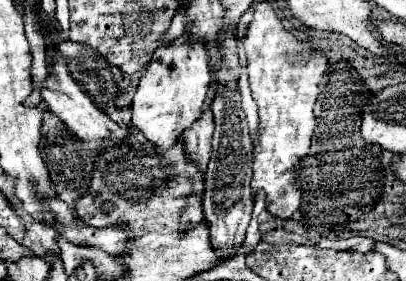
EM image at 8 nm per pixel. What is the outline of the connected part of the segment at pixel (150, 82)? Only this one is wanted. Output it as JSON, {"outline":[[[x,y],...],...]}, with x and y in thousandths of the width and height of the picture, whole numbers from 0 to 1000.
{"outline":[[[419,149],[394,164],[360,263],[345,278],[340,320],[325,356],[325,448],[340,456],[360,498],[384,512],[389,527],[424,527],[468,441],[488,427],[498,406],[498,377],[507,356],[507,327],[517,313],[522,270],[512,242],[512,192],[502,157],[458,157],[458,149]]]}

